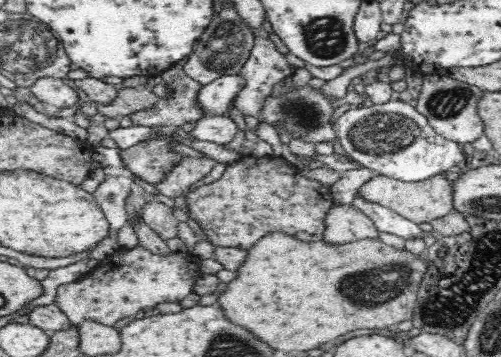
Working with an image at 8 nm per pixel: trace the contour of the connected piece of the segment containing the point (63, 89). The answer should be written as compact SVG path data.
M39 78L29 89L40 102L54 104L63 113L71 113L79 100L78 92L67 79Z

